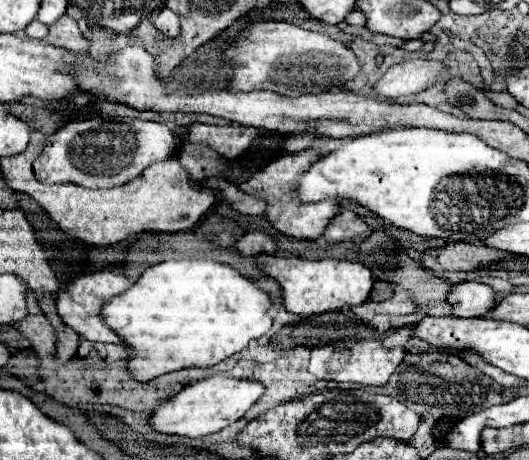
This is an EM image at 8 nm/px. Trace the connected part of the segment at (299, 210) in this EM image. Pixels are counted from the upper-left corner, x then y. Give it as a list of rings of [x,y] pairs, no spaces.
[[[301,151],[301,153],[289,153],[289,155],[281,155],[275,161],[271,161],[269,165],[265,165],[257,175],[253,175],[253,179],[241,183],[241,191],[255,195],[257,199],[263,199],[267,203],[267,211],[265,217],[267,221],[283,235],[293,237],[293,239],[307,239],[307,241],[315,241],[317,237],[321,237],[321,233],[325,231],[327,223],[333,219],[333,215],[337,215],[339,205],[333,199],[325,199],[321,203],[313,203],[313,205],[303,205],[297,201],[295,193],[293,193],[293,181],[307,169],[311,167],[321,155],[317,151]]]

